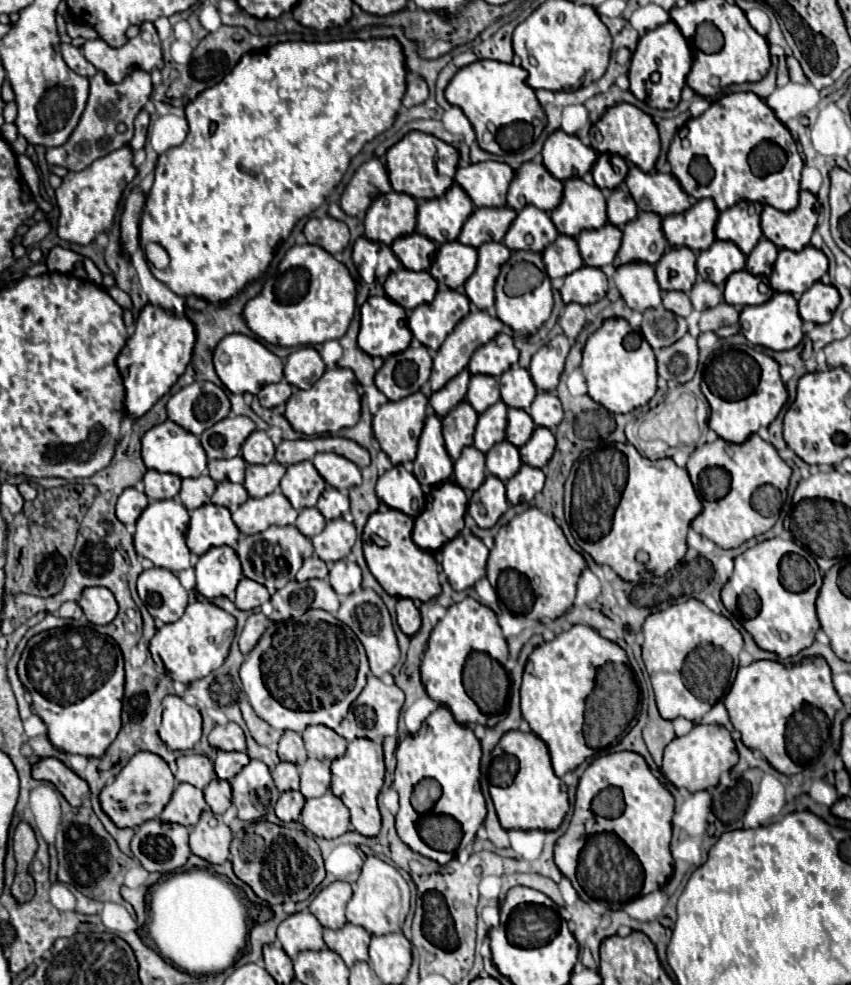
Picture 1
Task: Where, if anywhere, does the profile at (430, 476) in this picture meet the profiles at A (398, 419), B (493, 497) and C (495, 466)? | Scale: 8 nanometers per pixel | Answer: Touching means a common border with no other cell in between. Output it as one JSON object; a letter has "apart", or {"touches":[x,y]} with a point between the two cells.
{"A":{"touches":[420,435]},"B":"apart","C":"apart"}

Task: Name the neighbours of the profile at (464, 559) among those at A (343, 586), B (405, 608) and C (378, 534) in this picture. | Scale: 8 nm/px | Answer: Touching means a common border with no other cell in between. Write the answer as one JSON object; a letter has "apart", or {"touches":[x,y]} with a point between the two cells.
{"A":"apart","B":"apart","C":{"touches":[438,562]}}

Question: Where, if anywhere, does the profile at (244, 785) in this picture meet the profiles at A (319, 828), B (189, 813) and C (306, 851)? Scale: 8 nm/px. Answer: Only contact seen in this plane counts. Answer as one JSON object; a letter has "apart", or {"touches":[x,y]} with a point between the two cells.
{"A":"apart","B":"apart","C":{"touches":[254,820]}}

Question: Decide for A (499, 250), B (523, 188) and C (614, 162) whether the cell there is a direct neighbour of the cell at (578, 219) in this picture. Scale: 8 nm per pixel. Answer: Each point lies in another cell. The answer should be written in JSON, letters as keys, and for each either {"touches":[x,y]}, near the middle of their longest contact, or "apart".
{"A":"apart","B":{"touches":[560,197]},"C":{"touches":[598,186]}}

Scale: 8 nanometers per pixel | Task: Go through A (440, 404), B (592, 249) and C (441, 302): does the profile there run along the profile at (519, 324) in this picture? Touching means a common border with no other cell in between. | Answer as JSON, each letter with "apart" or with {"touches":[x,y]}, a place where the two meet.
{"A":"apart","B":"apart","C":"apart"}

